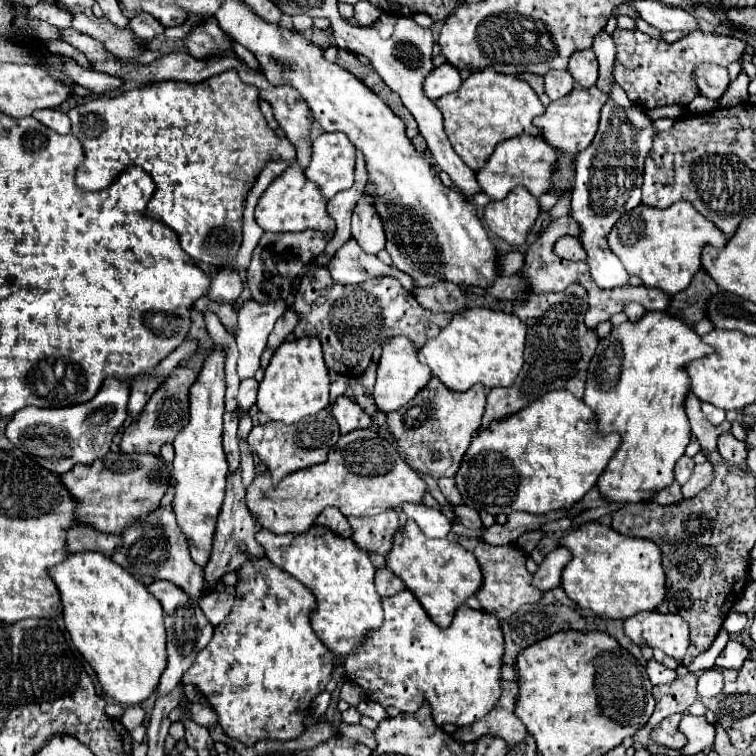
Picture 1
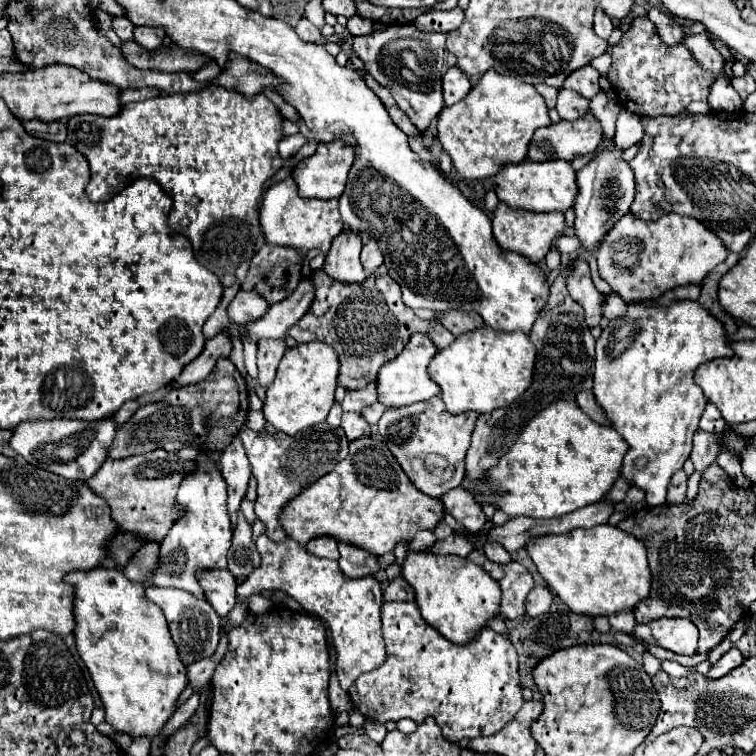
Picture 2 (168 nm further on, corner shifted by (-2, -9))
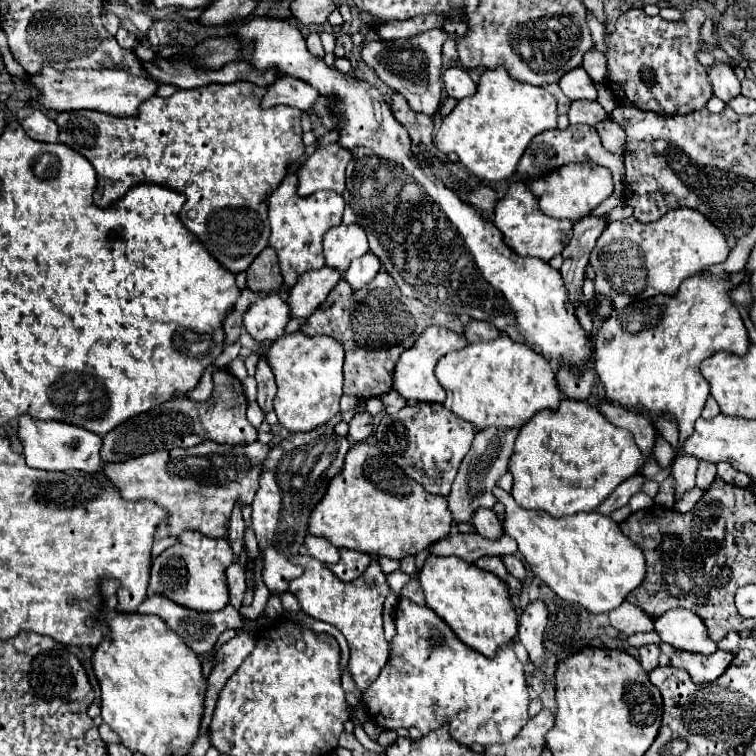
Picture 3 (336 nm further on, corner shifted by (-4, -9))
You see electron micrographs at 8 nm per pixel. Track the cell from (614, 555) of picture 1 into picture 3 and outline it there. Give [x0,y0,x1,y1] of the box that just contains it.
[494,487,646,613]

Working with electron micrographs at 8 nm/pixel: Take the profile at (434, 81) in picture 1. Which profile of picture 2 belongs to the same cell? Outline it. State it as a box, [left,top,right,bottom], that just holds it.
[442,67,472,107]

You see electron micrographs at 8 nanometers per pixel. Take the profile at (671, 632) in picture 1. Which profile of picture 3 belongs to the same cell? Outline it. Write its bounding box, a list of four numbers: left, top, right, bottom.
[654,609,718,657]

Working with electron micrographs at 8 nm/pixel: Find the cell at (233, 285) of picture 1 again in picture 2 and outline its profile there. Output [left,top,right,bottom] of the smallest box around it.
[228,291,268,325]

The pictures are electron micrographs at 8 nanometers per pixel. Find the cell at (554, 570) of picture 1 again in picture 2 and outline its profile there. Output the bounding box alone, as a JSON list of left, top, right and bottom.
[526,587,552,617]

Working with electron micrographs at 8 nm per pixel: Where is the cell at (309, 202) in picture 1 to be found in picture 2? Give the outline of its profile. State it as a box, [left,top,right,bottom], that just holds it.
[260,179,344,255]

